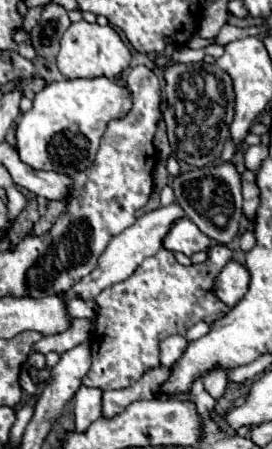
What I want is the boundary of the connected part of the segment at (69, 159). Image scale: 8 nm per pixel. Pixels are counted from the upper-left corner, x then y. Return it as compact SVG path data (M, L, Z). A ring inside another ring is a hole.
M96 77L48 83L36 93L32 109L22 115L16 127L16 151L20 161L36 171L56 171L64 175L88 169L98 153L106 123L114 117L124 117L130 107L132 101L122 81Z

